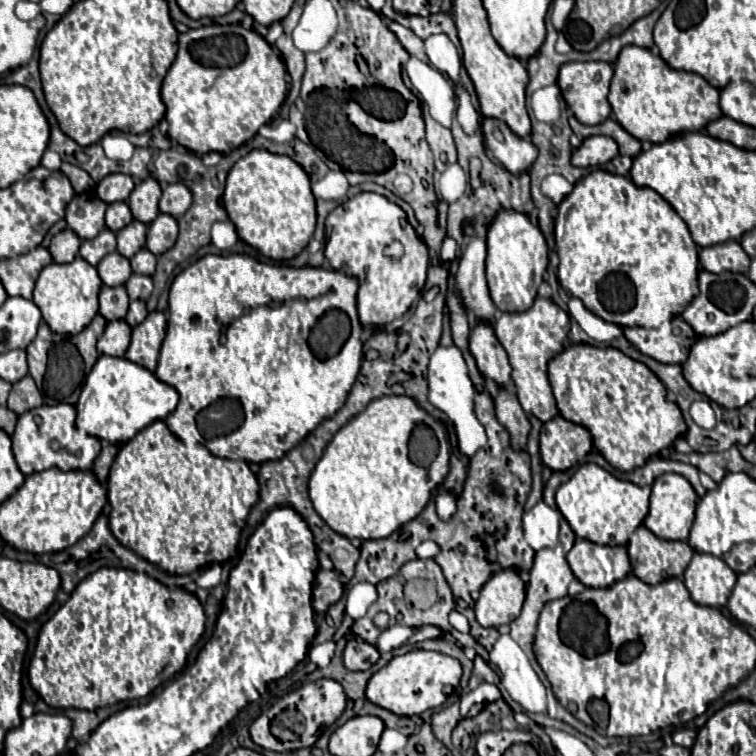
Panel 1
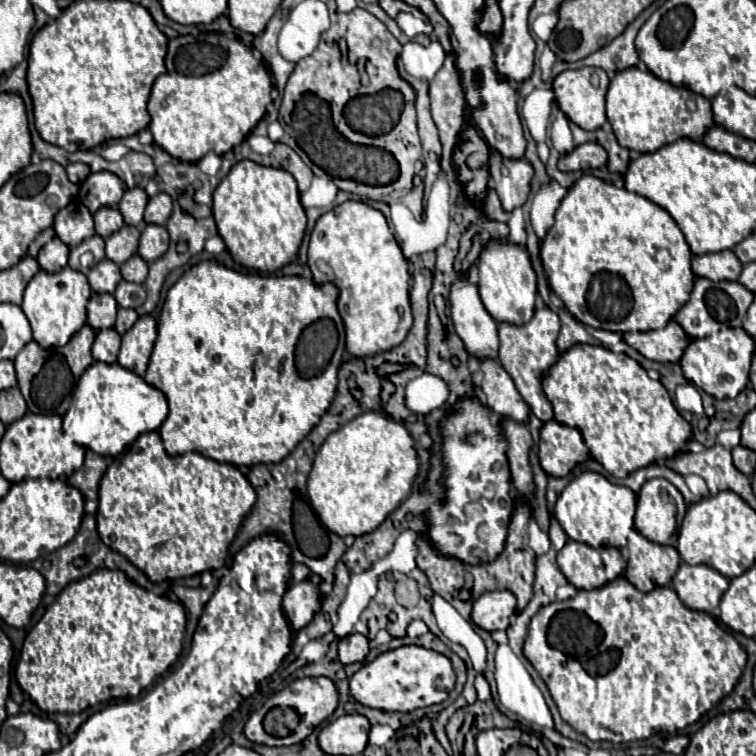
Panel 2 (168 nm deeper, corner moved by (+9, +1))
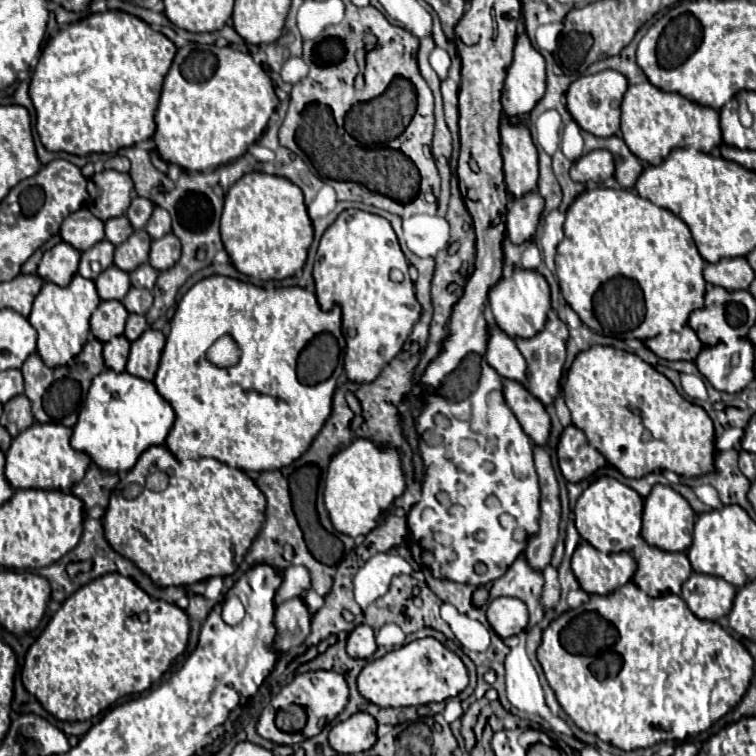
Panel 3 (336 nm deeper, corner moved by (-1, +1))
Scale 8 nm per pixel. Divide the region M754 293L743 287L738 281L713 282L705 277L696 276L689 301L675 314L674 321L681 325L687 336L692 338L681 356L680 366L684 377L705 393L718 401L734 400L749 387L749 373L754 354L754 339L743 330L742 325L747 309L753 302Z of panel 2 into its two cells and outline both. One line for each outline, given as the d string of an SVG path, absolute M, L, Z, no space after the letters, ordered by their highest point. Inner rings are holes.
M696 276L689 301L675 314L674 321L681 325L687 336L698 339L720 330L742 327L747 309L753 302L754 293L738 281L713 282L705 277Z
M742 327L714 332L692 339L681 356L680 366L684 377L718 401L734 400L749 387L749 373L754 354L754 339Z

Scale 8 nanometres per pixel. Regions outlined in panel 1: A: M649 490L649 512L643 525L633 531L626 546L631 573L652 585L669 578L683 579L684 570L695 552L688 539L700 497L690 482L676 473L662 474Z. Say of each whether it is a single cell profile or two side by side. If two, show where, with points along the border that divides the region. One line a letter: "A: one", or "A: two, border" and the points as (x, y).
A: two, border (643, 525), (647, 526), (659, 537), (687, 540)

